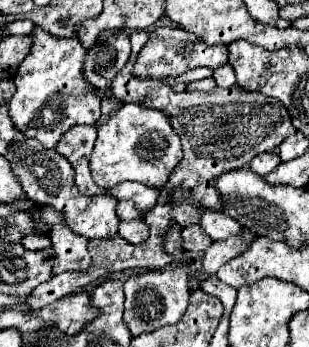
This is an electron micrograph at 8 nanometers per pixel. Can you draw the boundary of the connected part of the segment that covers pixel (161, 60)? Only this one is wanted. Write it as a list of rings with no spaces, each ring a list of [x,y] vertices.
[[[160,27],[154,29],[148,37],[148,43],[138,55],[138,61],[134,65],[134,75],[138,77],[156,77],[164,79],[170,75],[180,75],[188,69],[194,67],[210,67],[218,69],[228,63],[228,47],[226,45],[212,45],[208,47],[202,39],[192,39],[192,41],[172,41],[172,27]]]

